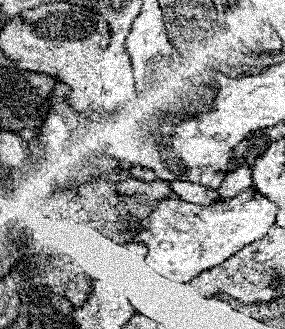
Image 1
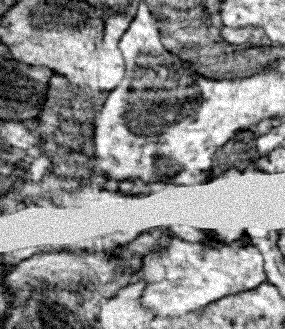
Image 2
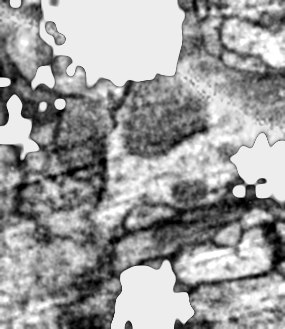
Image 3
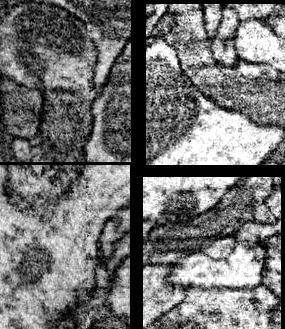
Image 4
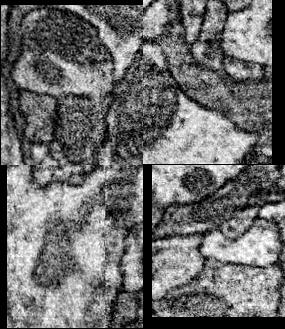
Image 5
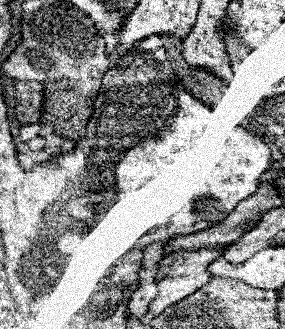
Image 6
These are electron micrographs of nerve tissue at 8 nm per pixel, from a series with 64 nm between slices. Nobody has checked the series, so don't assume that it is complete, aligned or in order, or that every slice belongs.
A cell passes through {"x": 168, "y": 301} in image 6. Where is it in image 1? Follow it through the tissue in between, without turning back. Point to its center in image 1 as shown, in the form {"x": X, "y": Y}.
{"x": 101, "y": 320}

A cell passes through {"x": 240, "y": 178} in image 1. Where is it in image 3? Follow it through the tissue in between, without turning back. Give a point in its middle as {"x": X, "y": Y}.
{"x": 255, "y": 217}

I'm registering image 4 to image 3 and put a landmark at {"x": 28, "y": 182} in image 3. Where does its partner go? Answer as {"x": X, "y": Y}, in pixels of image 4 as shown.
{"x": 7, "y": 179}

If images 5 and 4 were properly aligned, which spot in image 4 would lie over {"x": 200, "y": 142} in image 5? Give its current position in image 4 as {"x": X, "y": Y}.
{"x": 217, "y": 147}

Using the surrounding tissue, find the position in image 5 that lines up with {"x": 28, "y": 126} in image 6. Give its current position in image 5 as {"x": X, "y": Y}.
{"x": 44, "y": 143}

